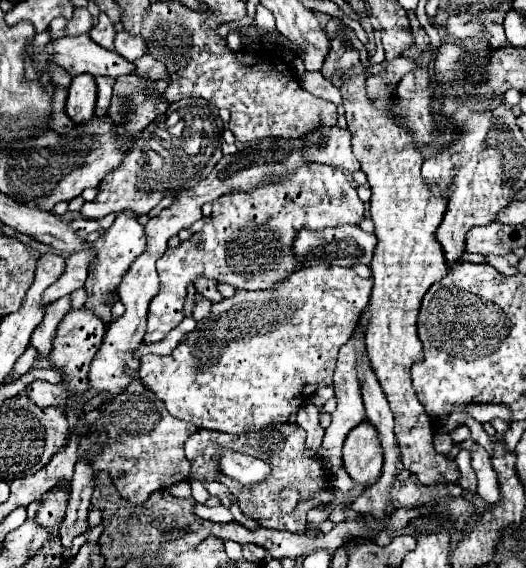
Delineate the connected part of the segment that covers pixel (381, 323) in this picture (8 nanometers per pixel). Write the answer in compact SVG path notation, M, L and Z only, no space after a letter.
M346 31L346 33L348 35L344 41L338 41L338 39L332 41L332 49L330 49L326 63L322 67L322 75L334 87L338 87L342 93L348 131L352 133L352 149L354 149L354 155L358 155L358 161L362 163L362 171L368 175L368 183L372 189L370 215L372 215L372 221L376 225L374 233L378 237L378 243L376 243L374 257L370 263L374 287L372 287L372 295L370 295L370 321L368 321L366 339L364 339L366 353L370 357L372 369L374 369L374 373L382 385L382 391L390 403L390 409L394 413L394 423L396 423L394 433L396 433L396 441L400 447L400 461L402 461L404 469L414 473L422 485L458 483L460 471L458 471L458 465L454 463L454 459L448 459L448 457L434 451L434 445L432 445L434 431L432 431L430 419L428 419L422 403L416 397L416 391L412 387L412 377L410 377L410 367L424 359L422 343L420 343L418 331L416 331L416 321L418 321L422 297L426 295L426 291L436 281L442 281L444 275L450 271L446 267L442 247L434 239L434 231L438 229L438 223L442 221L442 215L446 209L446 199L444 197L432 197L426 181L420 175L422 153L412 143L410 131L402 129L400 123L396 123L392 117L388 117L388 111L392 109L396 99L388 99L386 105L380 109L372 101L366 99L366 67L360 63L358 51L354 51L350 47L350 39L354 39L354 35L350 35L350 31Z

